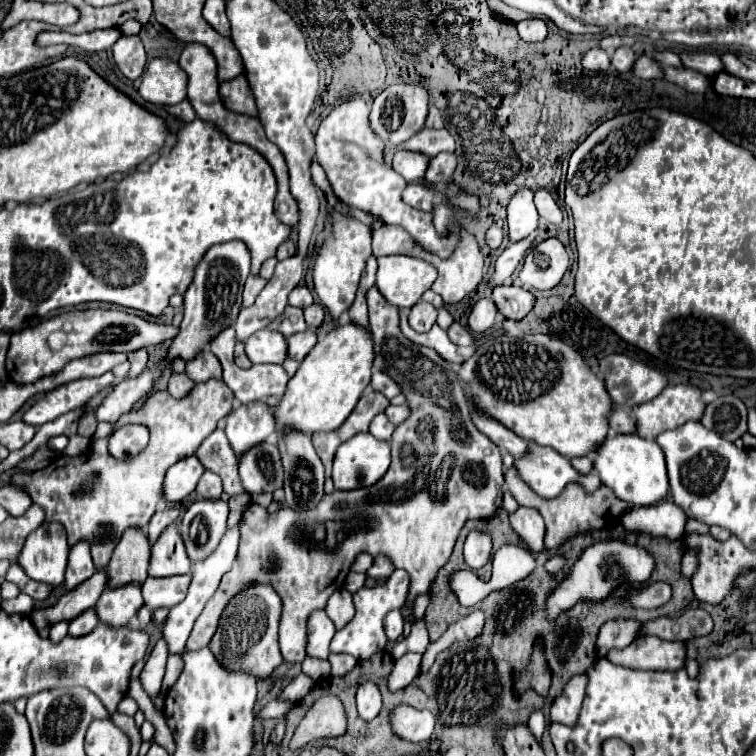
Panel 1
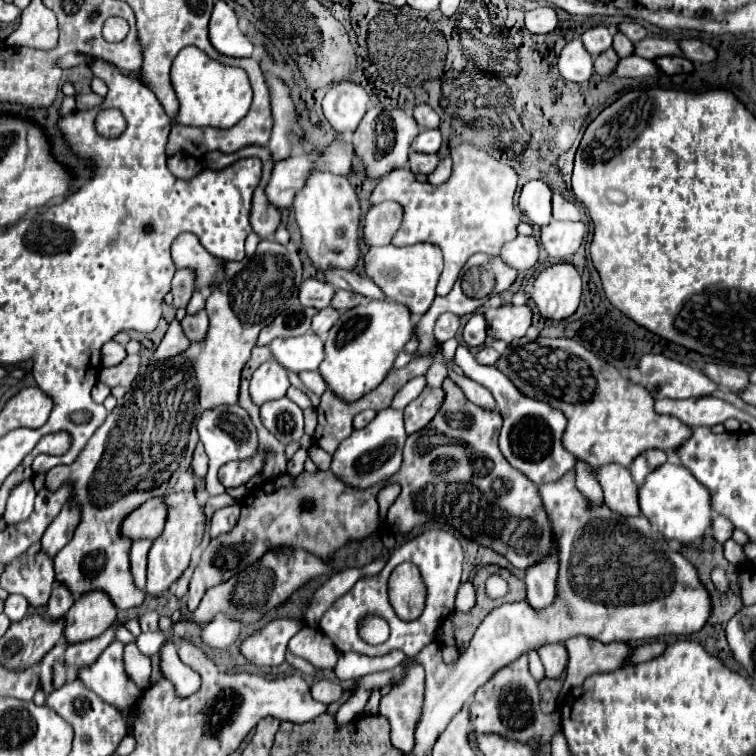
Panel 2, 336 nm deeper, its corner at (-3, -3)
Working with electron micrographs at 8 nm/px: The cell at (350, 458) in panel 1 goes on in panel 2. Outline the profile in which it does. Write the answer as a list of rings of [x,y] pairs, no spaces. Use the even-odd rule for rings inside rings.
[[[386,407],[376,413],[376,417],[360,431],[352,431],[352,435],[340,443],[340,447],[334,453],[332,459],[332,471],[340,475],[346,483],[352,483],[356,487],[370,487],[372,483],[378,483],[392,473],[400,469],[402,463],[402,447],[406,441],[402,411]]]

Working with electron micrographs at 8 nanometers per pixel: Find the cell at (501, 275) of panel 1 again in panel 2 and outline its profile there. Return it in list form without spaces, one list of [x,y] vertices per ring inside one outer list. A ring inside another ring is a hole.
[[[552,221],[542,227],[542,245],[552,259],[568,259],[582,245],[586,225],[582,221]]]

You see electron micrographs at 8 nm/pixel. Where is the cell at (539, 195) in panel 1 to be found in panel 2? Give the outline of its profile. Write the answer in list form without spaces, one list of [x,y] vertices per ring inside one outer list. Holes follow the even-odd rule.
[[[558,193],[552,199],[552,213],[554,213],[554,219],[560,219],[560,221],[580,221],[578,205],[568,201],[568,199],[564,199]]]

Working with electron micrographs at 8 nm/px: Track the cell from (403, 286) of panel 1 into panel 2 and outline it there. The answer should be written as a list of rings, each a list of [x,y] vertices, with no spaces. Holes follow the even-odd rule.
[[[416,243],[410,247],[370,247],[364,255],[364,271],[390,301],[404,303],[414,315],[424,315],[436,297],[436,285],[442,273],[442,251],[432,243]]]

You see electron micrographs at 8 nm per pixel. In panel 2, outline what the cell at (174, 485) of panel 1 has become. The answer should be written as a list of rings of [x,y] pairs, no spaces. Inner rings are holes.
[[[162,497],[148,499],[148,503],[134,509],[122,523],[122,537],[130,541],[138,539],[156,539],[164,527],[166,507]]]

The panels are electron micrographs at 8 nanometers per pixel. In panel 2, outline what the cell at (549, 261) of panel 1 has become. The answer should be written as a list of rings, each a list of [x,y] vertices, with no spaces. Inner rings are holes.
[[[556,263],[546,267],[534,281],[532,299],[544,319],[562,321],[576,313],[582,295],[582,279],[574,265]]]

